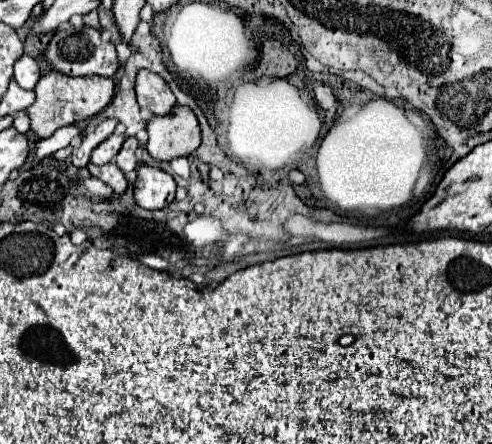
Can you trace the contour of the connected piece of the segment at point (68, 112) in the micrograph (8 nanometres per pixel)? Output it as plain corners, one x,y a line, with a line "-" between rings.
50,70
38,80
34,90
36,90
36,102
26,110
30,116
30,130
38,138
48,138
58,128
88,120
94,114
98,114
102,108
106,108
106,104
112,100
114,94
114,80
104,76
76,78
76,76
66,76
62,72

